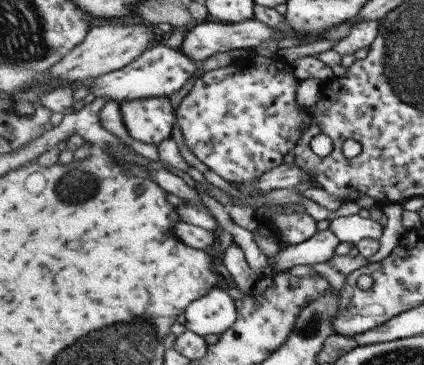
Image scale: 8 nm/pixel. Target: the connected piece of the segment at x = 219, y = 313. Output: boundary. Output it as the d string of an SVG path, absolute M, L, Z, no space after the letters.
M215 287L204 297L193 301L184 314L186 330L202 337L223 335L237 321L235 299L221 288Z

